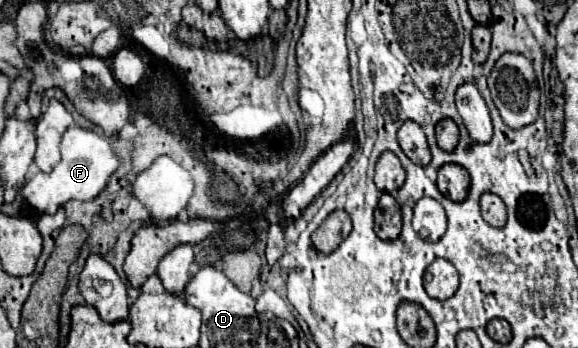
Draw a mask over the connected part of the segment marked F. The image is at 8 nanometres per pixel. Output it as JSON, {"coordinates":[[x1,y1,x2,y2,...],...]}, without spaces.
{"coordinates":[[70,126,60,142,62,160,50,172,36,172,22,188,22,198,36,210,54,214,68,200,94,200,106,186,110,174,118,168,120,160,112,152,108,140,99,132,84,130,80,126]]}

